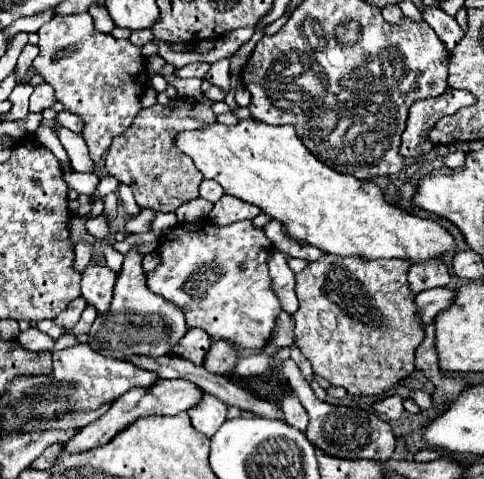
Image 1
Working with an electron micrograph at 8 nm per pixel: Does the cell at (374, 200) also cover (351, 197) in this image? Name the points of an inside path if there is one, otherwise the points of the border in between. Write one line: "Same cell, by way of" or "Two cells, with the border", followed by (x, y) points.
Same cell, by way of (362, 197)

